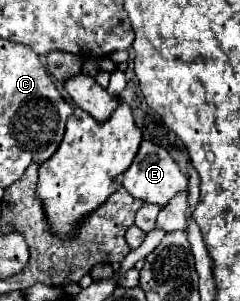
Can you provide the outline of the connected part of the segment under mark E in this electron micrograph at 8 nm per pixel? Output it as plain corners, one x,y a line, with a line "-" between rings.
145,140
133,160
133,164
117,178
119,184
135,198
141,198
145,202
153,202
153,204
167,204
167,200
171,200
171,196
175,196
175,192
181,192
183,188
187,188
187,176
179,170
177,162
169,156
169,152
163,146
157,146
149,140

